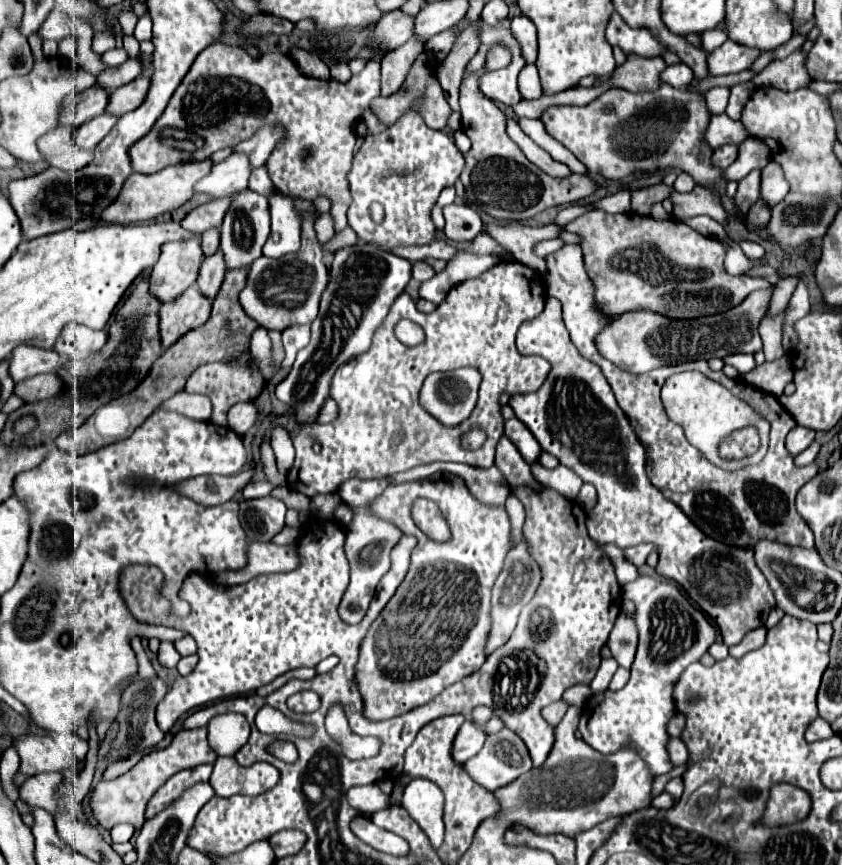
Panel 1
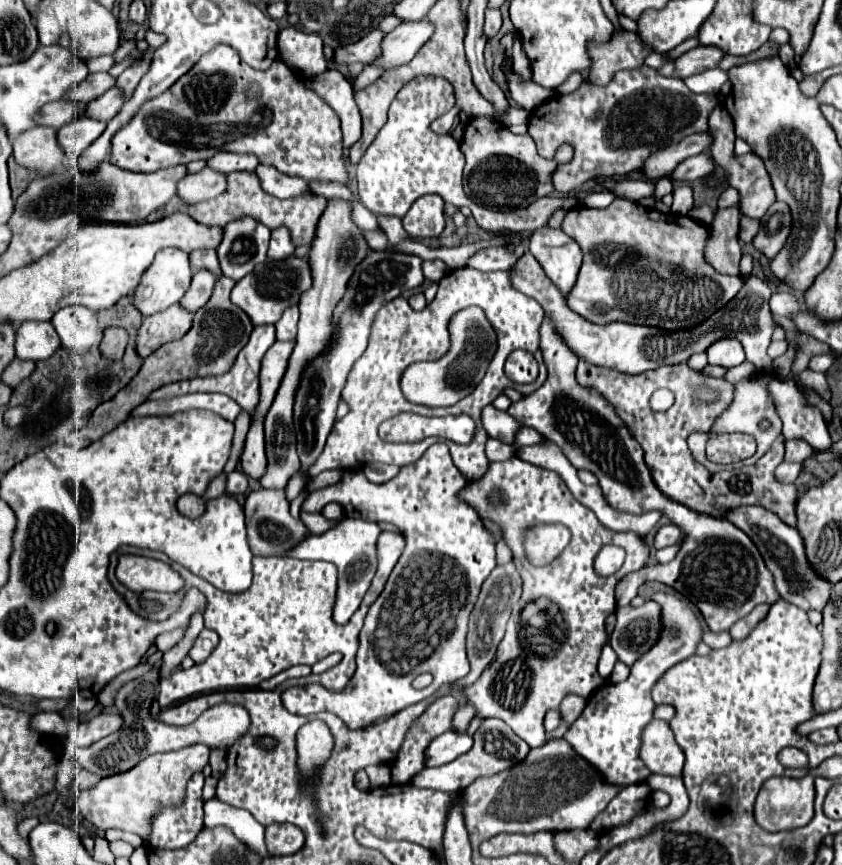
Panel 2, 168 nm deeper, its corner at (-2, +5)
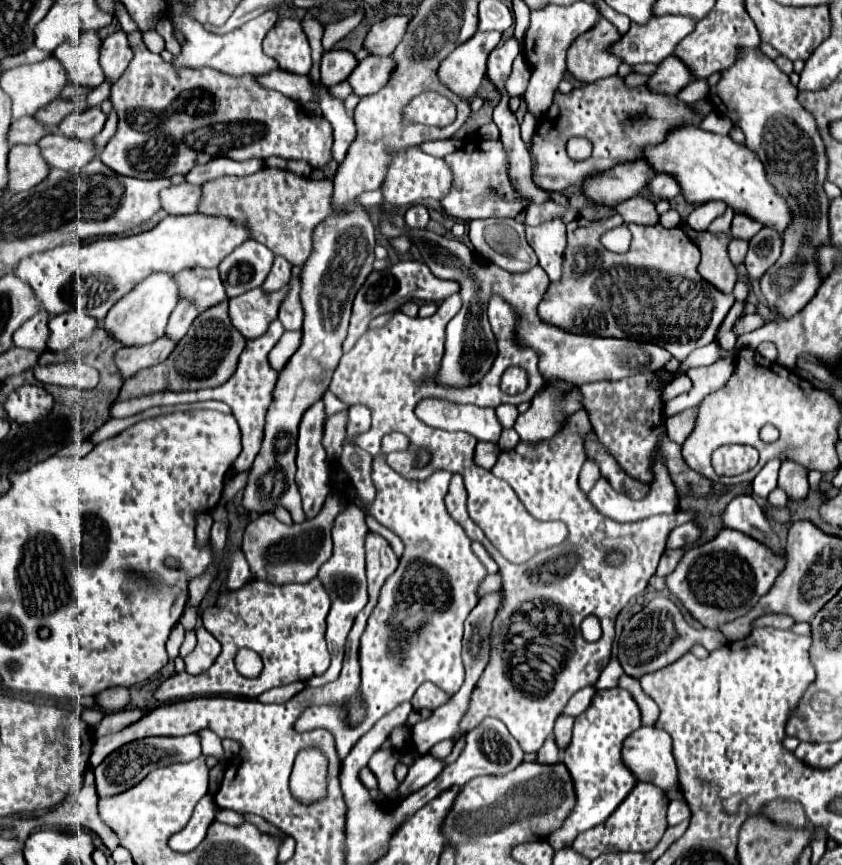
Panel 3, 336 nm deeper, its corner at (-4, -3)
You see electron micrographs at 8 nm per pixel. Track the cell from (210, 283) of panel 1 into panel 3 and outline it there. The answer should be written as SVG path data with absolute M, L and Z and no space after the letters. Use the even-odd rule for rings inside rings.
M181 299L175 307L175 311L169 317L169 325L165 329L167 337L173 337L175 341L179 341L181 337L185 337L185 333L189 331L191 323L195 321L195 317L199 315L199 309L193 305L193 301Z

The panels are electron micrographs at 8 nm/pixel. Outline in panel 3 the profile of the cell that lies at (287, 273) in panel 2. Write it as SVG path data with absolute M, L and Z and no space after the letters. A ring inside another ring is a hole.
M289 283L273 293L265 293L261 287L229 299L229 317L233 325L247 337L261 337L271 321L277 319L279 307L289 293Z

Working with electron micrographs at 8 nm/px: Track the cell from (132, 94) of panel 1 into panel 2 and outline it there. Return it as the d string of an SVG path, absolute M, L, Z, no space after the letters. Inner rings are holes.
M113 87L107 93L103 93L101 97L97 97L95 101L87 103L85 117L91 117L91 119L107 123L109 119L113 119L117 115L121 105L123 105L123 95L121 95L121 91L117 87Z

